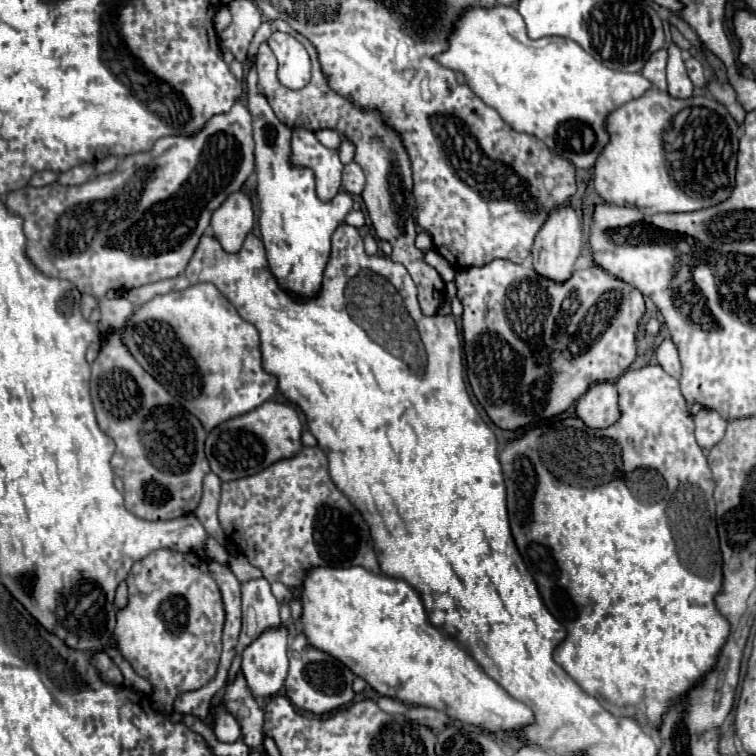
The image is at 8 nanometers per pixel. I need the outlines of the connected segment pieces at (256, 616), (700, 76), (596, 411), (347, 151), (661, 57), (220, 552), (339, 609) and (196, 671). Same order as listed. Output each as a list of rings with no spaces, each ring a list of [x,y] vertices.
[[[264,577],[242,583],[242,633],[236,645],[238,655],[242,655],[242,651],[264,631],[278,629],[282,625],[278,609],[280,605]]]
[[[696,57],[686,59],[686,69],[688,69],[688,77],[692,79],[692,83],[696,87],[704,87],[706,85],[706,77],[704,77],[704,67]]]
[[[594,383],[576,403],[576,415],[594,429],[604,429],[616,423],[620,417],[618,411],[618,393],[614,383]]]
[[[344,135],[340,139],[342,139],[340,141],[340,147],[338,147],[340,149],[340,157],[342,157],[344,163],[350,163],[352,161],[352,155],[354,155],[354,143],[348,137],[344,137]]]
[[[660,49],[656,51],[648,63],[644,65],[642,69],[642,75],[654,85],[658,87],[660,91],[666,91],[666,59],[668,59],[668,53],[666,49]]]
[[[208,537],[208,539],[206,539],[206,545],[204,545],[204,551],[206,551],[206,555],[208,555],[210,561],[218,561],[218,563],[226,565],[228,553],[226,553],[226,549],[224,549],[216,539]]]
[[[310,567],[304,577],[300,603],[300,623],[308,643],[342,661],[380,695],[398,697],[402,703],[434,707],[462,723],[478,725],[494,733],[520,729],[534,721],[532,711],[524,703],[512,699],[496,681],[492,681],[452,637],[442,637],[442,631],[432,627],[420,595],[406,581],[376,575],[364,567]]]
[[[156,549],[144,559],[136,561],[128,579],[128,605],[118,611],[114,637],[118,651],[132,665],[132,669],[152,683],[152,709],[170,713],[178,695],[194,691],[210,683],[218,673],[224,629],[224,603],[216,581],[210,577],[208,561],[196,553],[178,553],[172,549]]]

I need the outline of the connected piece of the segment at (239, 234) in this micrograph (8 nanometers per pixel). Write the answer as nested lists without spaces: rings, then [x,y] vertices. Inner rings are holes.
[[[236,191],[212,213],[210,229],[226,253],[238,253],[252,225],[252,201],[242,191]]]

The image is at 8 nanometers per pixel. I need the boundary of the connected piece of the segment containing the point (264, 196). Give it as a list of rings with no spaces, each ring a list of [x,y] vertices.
[[[255,59],[246,74],[248,85],[248,109],[254,121],[256,141],[256,173],[258,187],[256,195],[260,201],[260,233],[266,249],[270,273],[276,277],[280,289],[284,289],[294,301],[310,301],[318,297],[324,269],[330,259],[332,233],[344,221],[352,209],[352,197],[340,191],[332,201],[322,203],[314,191],[314,175],[310,169],[296,169],[288,163],[290,159],[290,137],[292,131],[284,125],[268,105],[266,97],[258,93],[258,73]]]

